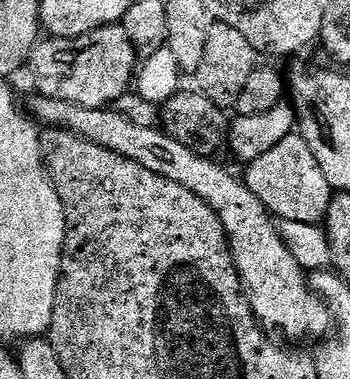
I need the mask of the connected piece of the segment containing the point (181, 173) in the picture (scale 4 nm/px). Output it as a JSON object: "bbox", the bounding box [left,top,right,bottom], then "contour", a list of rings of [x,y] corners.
{"bbox":[26,94,329,342],"contour":[[[32,94],[28,104],[26,100],[26,111],[37,125],[61,128],[70,134],[78,134],[78,138],[86,138],[86,142],[94,142],[94,146],[106,146],[106,150],[114,150],[116,154],[122,154],[122,158],[130,158],[130,162],[146,166],[150,174],[158,174],[162,178],[170,178],[170,182],[178,182],[178,186],[186,186],[186,190],[206,201],[222,222],[228,249],[232,251],[232,261],[240,271],[240,281],[244,284],[252,312],[265,329],[281,332],[288,342],[308,340],[311,336],[323,337],[327,328],[329,331],[327,304],[312,291],[305,269],[301,268],[294,254],[290,254],[272,213],[258,202],[258,198],[254,198],[239,175],[227,172],[222,165],[215,164],[215,159],[194,154],[194,150],[182,146],[182,142],[170,138],[163,127],[138,126],[130,122],[126,114],[111,107],[87,108],[78,106],[78,102],[62,102],[62,98]]]}

